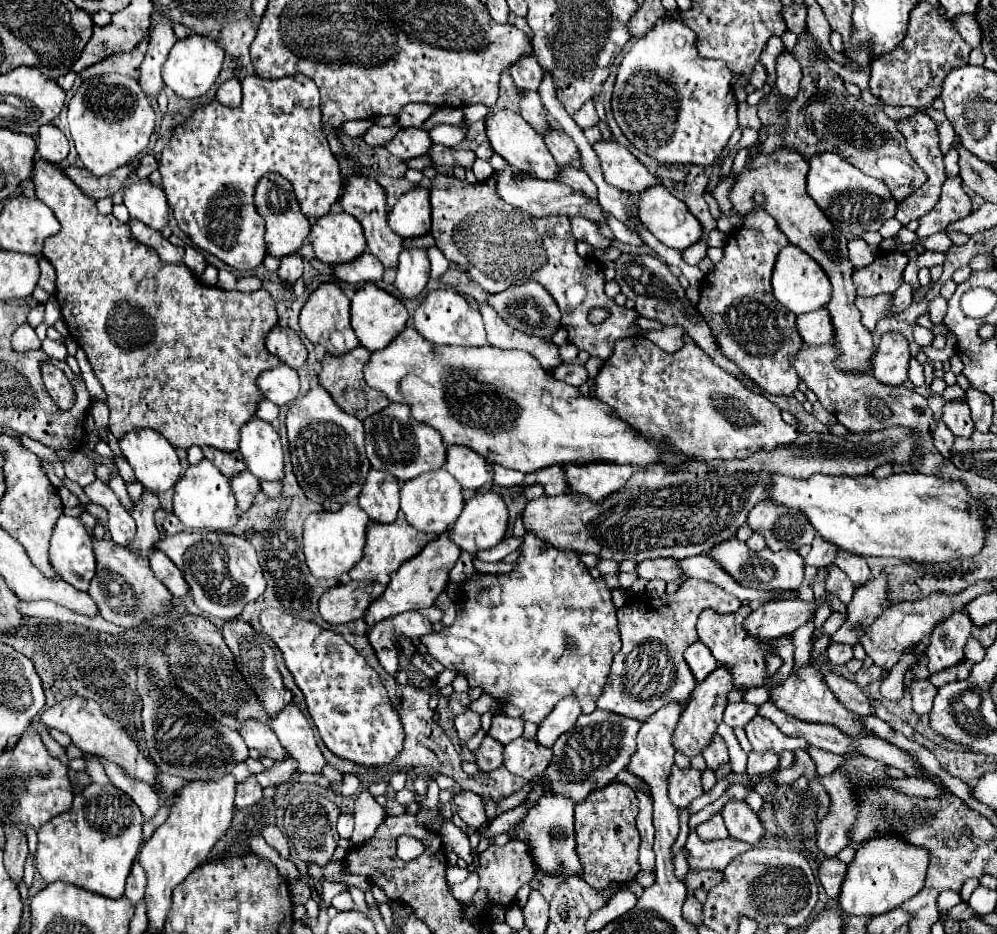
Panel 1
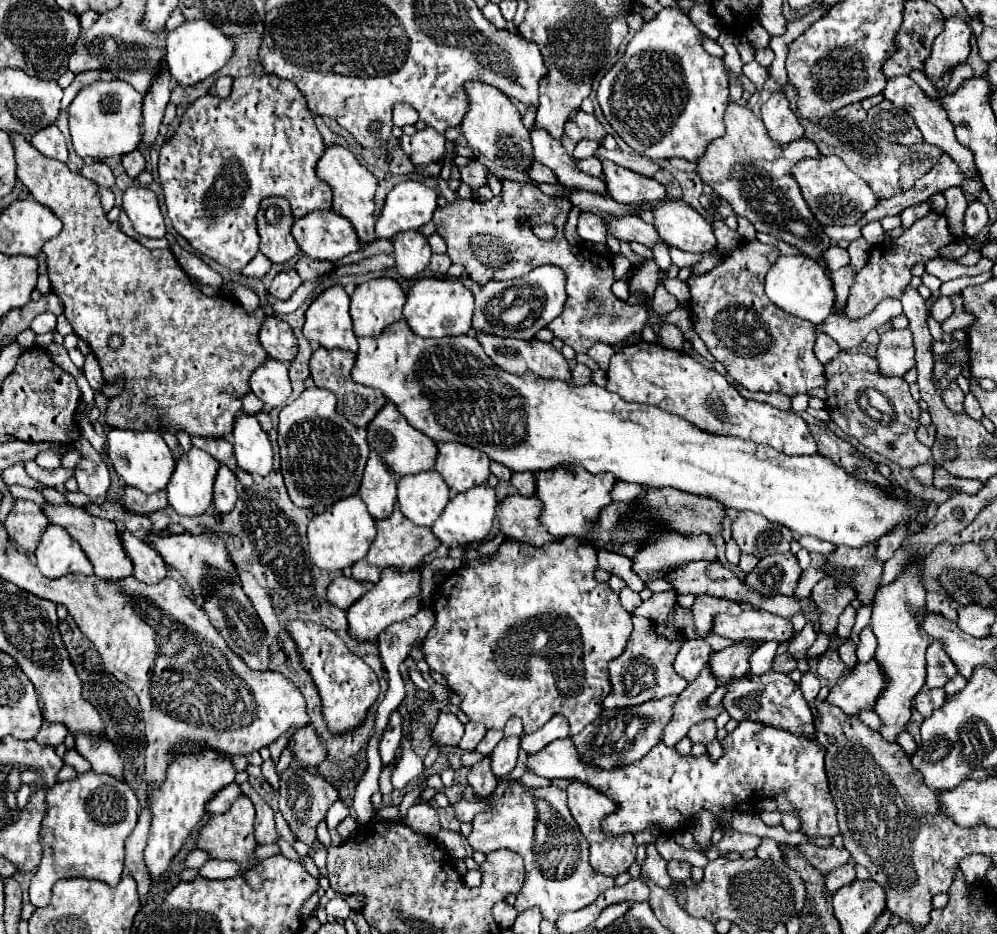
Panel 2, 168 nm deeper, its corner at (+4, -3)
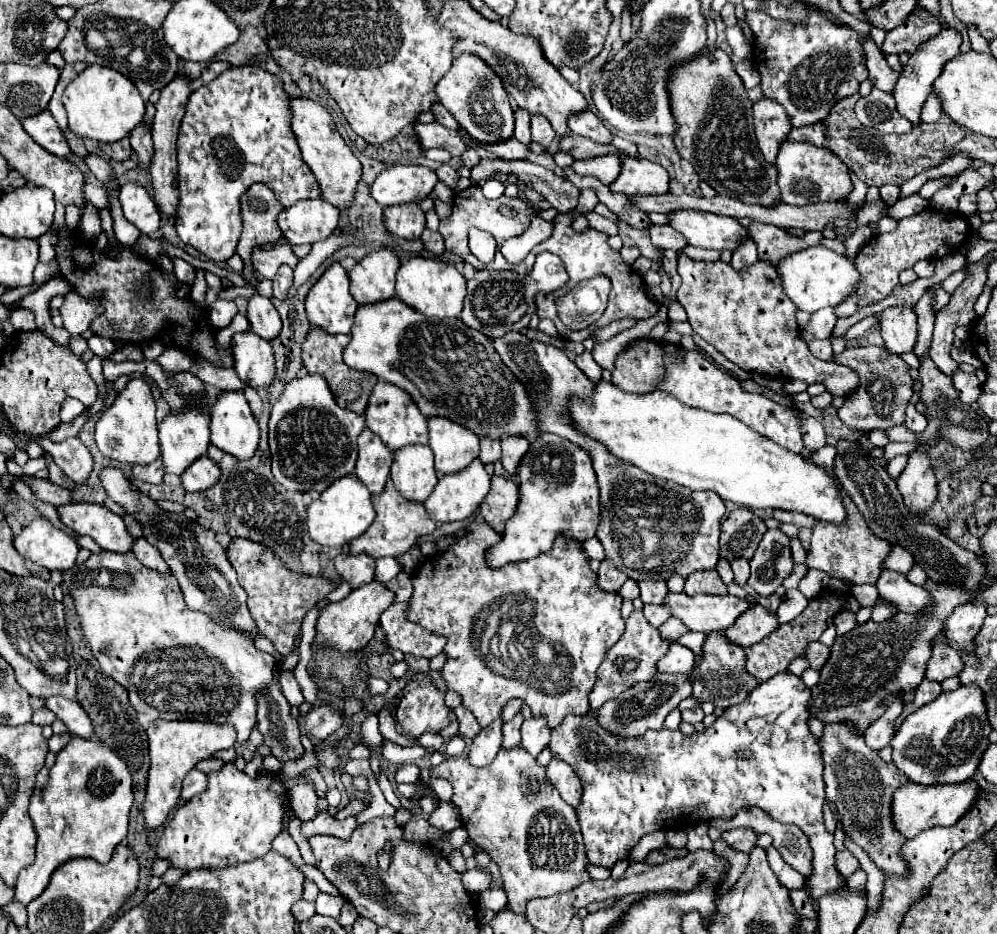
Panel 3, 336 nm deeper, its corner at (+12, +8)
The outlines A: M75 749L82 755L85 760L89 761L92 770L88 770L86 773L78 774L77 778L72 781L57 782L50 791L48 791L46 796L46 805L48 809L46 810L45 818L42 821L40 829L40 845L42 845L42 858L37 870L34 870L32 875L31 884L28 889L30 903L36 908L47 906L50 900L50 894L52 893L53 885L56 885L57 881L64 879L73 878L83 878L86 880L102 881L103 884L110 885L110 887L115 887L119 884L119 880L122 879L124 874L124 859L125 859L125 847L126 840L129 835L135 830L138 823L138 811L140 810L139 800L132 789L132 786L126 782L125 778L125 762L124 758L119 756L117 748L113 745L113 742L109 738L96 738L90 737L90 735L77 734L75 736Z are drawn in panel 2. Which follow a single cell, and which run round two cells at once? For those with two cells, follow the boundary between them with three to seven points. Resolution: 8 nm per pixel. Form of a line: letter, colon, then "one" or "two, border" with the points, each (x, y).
A: two, border (92, 770), (98, 773), (109, 774), (125, 782)

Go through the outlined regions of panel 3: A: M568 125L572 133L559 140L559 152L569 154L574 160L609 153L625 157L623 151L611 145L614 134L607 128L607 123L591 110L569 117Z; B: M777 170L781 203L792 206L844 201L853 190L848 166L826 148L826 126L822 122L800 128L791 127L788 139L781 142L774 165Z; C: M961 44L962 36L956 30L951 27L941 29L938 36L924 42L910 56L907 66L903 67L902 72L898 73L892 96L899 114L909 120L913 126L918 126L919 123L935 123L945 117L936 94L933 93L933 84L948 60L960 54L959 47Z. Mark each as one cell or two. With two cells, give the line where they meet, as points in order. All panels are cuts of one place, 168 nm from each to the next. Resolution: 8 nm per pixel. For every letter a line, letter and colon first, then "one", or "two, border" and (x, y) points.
A: two, border (572, 133), (577, 133), (601, 144), (610, 145)
B: two, border (788, 139), (795, 141), (806, 140), (825, 147)
C: two, border (932, 93), (922, 105), (919, 115), (920, 122)

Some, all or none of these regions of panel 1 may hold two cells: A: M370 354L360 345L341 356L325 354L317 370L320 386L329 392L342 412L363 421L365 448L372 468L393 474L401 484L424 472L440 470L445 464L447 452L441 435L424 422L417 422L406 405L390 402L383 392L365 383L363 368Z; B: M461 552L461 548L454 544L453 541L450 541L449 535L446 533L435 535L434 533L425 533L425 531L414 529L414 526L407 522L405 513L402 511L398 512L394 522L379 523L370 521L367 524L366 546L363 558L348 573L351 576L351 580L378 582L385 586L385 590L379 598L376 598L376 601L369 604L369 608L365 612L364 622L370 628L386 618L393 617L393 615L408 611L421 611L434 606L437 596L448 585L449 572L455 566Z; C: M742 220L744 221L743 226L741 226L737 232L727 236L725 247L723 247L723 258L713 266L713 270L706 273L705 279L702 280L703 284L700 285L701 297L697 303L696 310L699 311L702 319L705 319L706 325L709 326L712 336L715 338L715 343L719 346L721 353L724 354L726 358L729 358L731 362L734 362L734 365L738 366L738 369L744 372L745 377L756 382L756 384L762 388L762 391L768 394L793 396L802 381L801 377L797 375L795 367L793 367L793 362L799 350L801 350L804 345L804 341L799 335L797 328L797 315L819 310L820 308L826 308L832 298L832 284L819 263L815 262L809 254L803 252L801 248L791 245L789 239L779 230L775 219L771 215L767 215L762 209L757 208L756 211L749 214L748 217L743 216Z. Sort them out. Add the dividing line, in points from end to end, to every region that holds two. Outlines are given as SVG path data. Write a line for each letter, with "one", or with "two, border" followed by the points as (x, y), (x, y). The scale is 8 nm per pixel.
A: two, border (390, 402), (376, 411), (363, 421)
B: two, border (438, 537), (432, 539), (415, 556), (409, 558), (394, 570), (388, 576), (385, 586)
C: two, border (789, 242), (778, 252), (774, 259), (771, 270), (771, 289), (774, 298), (796, 315)

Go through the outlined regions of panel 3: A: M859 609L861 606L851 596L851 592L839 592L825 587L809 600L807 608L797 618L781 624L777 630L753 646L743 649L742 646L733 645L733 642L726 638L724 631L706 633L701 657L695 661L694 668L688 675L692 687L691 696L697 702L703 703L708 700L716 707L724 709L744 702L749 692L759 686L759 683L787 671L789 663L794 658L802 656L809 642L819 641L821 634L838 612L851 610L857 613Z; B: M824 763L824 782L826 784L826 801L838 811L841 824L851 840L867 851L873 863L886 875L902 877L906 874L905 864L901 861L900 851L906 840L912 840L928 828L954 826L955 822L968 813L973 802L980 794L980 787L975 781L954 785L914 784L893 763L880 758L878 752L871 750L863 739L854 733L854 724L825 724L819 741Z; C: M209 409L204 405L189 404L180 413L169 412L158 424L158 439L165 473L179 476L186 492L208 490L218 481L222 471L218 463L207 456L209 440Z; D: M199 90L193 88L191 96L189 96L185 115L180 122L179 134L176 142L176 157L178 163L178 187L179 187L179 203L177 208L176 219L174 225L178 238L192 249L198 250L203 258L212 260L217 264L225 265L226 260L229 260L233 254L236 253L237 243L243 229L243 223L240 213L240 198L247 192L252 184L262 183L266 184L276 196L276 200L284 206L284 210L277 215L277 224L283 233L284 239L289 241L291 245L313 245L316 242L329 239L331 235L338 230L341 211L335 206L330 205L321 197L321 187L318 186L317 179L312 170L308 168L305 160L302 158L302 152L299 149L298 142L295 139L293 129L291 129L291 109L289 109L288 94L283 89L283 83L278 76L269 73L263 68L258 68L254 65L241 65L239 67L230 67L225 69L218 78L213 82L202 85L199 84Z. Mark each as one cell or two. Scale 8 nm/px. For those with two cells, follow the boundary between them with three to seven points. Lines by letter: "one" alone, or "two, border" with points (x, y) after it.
A: two, border (745, 649), (744, 669), (758, 683)
B: two, border (908, 781), (897, 787), (890, 799), (890, 816), (893, 825), (906, 839)
C: two, border (206, 455), (202, 455), (194, 460), (180, 477)
D: two, border (320, 197), (299, 199), (284, 208)

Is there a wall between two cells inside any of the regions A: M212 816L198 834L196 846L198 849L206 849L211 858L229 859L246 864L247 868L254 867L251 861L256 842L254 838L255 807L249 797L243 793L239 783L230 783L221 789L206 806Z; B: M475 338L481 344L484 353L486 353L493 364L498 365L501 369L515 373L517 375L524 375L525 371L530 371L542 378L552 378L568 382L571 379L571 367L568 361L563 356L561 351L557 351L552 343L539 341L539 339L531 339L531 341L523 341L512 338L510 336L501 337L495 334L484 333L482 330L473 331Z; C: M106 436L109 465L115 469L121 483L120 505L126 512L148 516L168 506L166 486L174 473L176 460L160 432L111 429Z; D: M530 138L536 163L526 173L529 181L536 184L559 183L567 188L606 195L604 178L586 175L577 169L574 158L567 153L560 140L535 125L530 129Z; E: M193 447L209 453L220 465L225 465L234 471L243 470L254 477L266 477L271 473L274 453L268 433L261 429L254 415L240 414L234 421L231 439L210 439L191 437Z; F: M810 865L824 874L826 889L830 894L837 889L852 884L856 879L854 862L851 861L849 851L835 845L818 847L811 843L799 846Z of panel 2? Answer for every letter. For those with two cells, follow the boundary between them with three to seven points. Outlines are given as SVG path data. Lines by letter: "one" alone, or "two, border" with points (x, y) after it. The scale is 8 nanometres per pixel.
A: two, border (243, 794), (225, 812), (212, 814)
B: one
C: two, border (123, 485), (130, 485), (145, 493), (165, 490)
D: two, border (536, 162), (544, 164), (558, 182)
E: two, border (231, 439), (233, 459), (237, 468)
F: two, border (850, 861), (844, 862), (823, 873)

